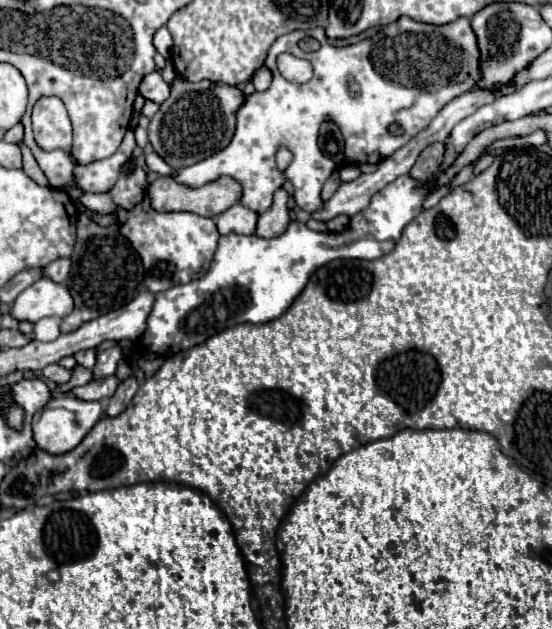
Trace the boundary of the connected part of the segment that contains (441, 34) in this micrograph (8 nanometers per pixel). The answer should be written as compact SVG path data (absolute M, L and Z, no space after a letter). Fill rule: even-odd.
M401 16L371 40L343 48L331 46L323 28L293 30L273 42L265 66L273 72L273 84L269 90L245 98L237 112L237 130L229 146L203 162L179 170L175 178L187 186L203 186L219 176L233 176L243 186L241 204L257 214L271 208L273 192L285 180L293 184L295 202L301 210L309 214L321 210L321 188L339 168L335 160L319 149L319 126L323 120L339 124L345 136L343 164L379 164L423 132L449 100L469 92L479 76L477 38L467 18L433 26ZM307 36L321 42L317 52L303 52L297 46ZM281 52L309 60L313 64L313 78L305 84L285 80L275 64ZM391 122L399 122L405 134L391 136L387 132ZM279 148L287 148L293 154L285 172L279 172L275 164Z

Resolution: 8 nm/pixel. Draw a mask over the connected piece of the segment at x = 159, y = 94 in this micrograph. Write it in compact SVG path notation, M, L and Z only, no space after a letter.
M151 72L139 86L139 94L155 104L163 104L169 98L169 84L163 80L161 72Z

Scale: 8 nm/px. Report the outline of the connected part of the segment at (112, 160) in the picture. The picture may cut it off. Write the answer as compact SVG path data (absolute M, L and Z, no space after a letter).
M129 130L119 150L113 156L91 164L75 164L74 176L78 185L86 192L107 192L117 182L117 172L121 164L131 158L133 148L135 148L135 138L133 138L133 130Z

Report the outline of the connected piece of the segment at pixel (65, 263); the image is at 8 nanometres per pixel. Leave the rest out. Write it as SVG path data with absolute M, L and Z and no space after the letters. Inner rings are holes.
M65 258L65 260L55 260L53 264L45 266L43 278L49 278L49 280L53 280L53 282L57 282L57 284L63 284L63 282L67 280L67 276L69 276L69 268L71 268L71 260L69 260L69 258Z

